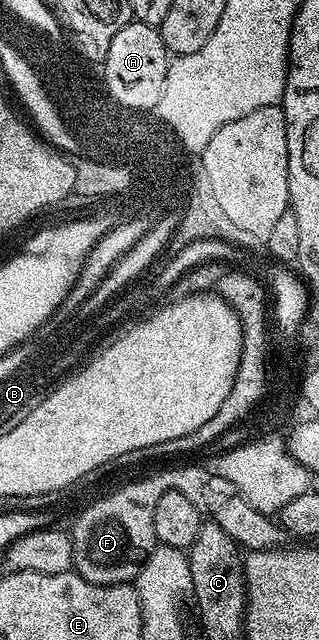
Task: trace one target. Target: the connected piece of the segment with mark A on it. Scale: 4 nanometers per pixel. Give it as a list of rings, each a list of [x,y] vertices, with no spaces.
[[[130,22],[111,38],[109,47],[104,49],[105,65],[103,77],[106,80],[106,90],[112,97],[124,101],[128,109],[153,110],[156,109],[159,98],[163,94],[163,82],[167,82],[167,70],[171,59],[170,52],[165,48],[165,43],[160,31],[151,24],[139,24]]]

